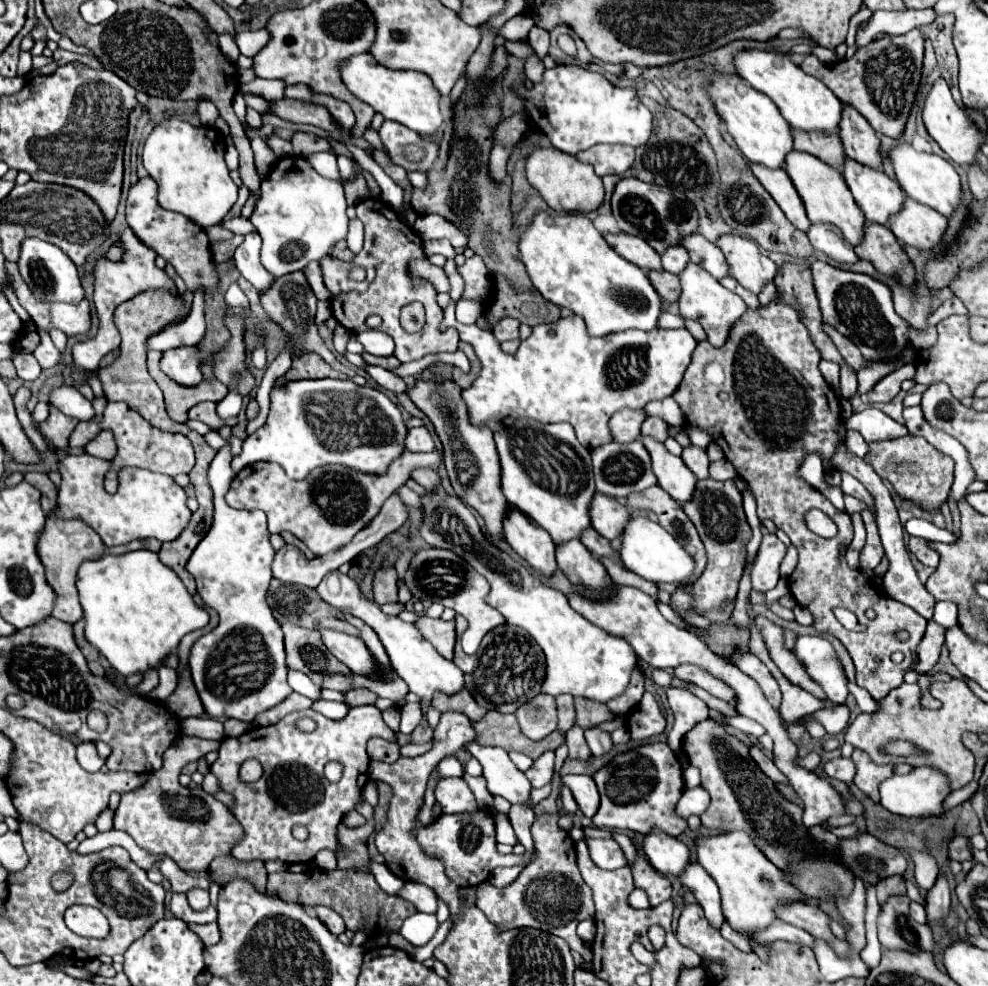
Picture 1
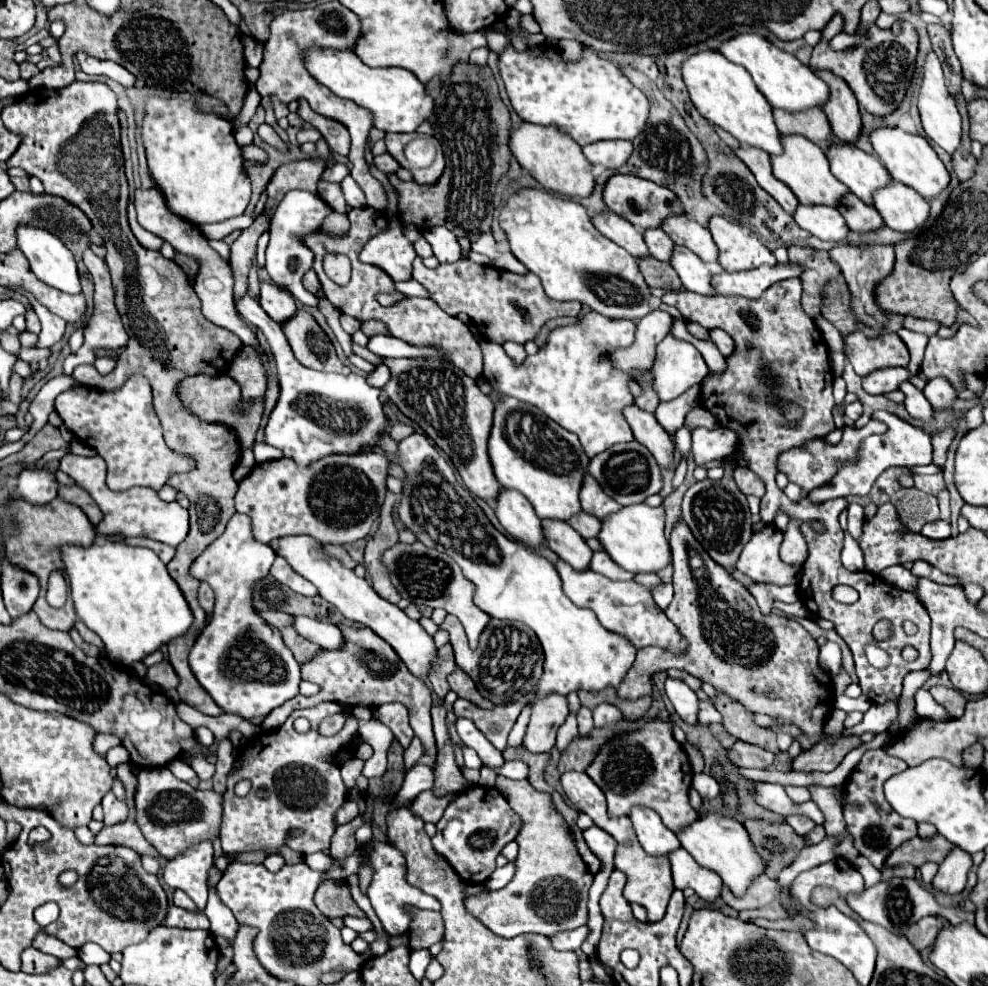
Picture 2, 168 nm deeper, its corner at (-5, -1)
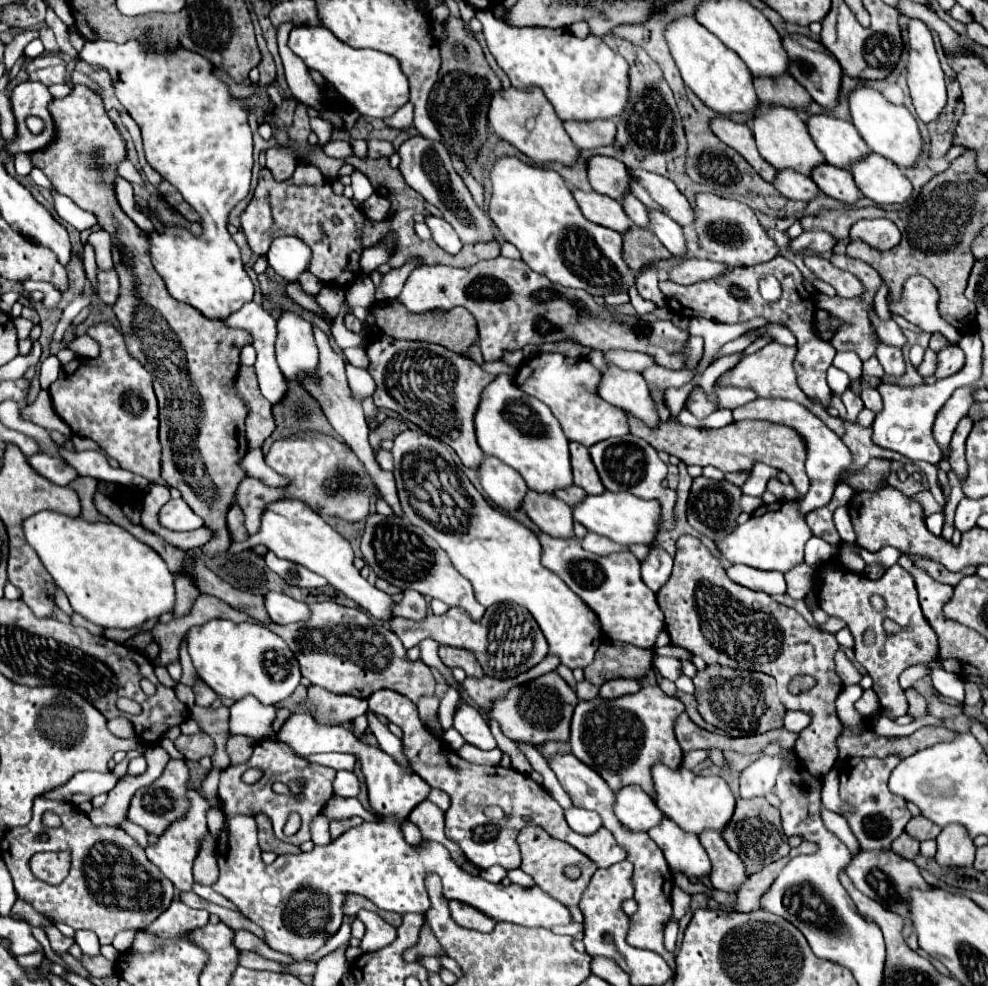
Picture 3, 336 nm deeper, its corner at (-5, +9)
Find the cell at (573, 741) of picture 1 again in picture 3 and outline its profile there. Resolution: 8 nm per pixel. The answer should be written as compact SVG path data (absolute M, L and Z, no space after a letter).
M577 682L575 692L579 696L579 700L589 700L589 698L597 698L599 696L599 686L593 686L591 682Z

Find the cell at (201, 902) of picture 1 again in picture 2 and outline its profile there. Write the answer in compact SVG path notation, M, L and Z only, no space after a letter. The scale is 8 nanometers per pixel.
M199 842L165 864L163 880L171 888L187 892L197 908L203 910L207 904L205 876L209 874L209 866L213 866L213 846Z

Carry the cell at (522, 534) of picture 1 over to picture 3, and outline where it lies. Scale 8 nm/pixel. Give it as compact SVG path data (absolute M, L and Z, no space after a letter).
M489 456L479 464L479 482L487 496L507 512L517 510L527 492L525 482L521 482L521 476L515 470L509 470L509 466Z

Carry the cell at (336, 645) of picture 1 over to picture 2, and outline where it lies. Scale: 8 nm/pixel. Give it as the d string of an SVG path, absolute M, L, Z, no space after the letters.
M295 616L293 626L297 628L297 632L301 632L301 636L319 644L325 650L345 648L345 636L341 636L341 630L335 624L325 624L307 616Z

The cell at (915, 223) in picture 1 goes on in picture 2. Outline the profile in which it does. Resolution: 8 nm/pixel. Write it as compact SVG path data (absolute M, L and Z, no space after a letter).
M895 180L887 188L877 190L873 206L889 228L905 234L923 228L931 214L931 206L923 196Z

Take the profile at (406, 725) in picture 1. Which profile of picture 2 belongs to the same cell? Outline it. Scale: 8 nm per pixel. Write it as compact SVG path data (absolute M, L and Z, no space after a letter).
M416 764L406 774L404 783L396 793L389 811L403 802L413 800L420 792L429 790L434 785L433 770L426 765Z

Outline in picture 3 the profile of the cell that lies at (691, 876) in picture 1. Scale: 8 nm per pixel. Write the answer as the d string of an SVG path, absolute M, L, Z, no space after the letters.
M665 816L647 834L661 848L671 868L695 878L709 874L709 856L695 834L685 834L685 830Z

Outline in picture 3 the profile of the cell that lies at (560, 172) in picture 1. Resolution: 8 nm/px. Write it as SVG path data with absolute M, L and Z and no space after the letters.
M517 88L499 90L491 98L487 118L489 118L491 130L499 138L511 142L515 148L519 148L523 154L527 154L535 162L555 160L565 166L571 166L579 156L579 150L573 146L569 134L563 128L563 122L557 118L553 106L549 106L549 100L545 98L545 94L541 94L541 90L533 90L533 92L517 90Z

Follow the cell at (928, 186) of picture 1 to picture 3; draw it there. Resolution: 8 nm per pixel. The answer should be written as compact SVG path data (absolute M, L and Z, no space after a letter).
M859 84L851 94L849 94L849 112L855 128L859 130L861 138L867 142L867 146L885 156L887 160L895 162L899 168L909 168L915 164L917 156L921 154L923 140L919 134L917 120L911 116L911 112L905 108L903 103L892 103L883 98L881 92L875 88Z

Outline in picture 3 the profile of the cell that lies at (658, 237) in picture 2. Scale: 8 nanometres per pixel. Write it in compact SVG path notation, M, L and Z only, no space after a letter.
M625 194L625 198L621 198L621 206L623 206L625 214L633 220L633 224L637 224L641 228L647 228L649 226L647 208L633 194Z

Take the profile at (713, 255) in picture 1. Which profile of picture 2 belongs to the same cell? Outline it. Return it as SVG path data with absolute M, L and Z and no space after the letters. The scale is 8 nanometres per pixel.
M673 216L665 220L663 230L669 234L669 238L675 244L689 248L701 260L717 262L717 246L713 244L713 238L707 232L707 228L703 228L701 224L689 220L687 216Z

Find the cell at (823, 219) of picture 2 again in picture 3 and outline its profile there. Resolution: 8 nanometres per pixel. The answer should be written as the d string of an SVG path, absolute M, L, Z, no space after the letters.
M777 170L777 182L773 182L773 186L783 196L791 200L803 200L803 202L809 202L819 192L815 182L809 176L797 174L793 170Z

